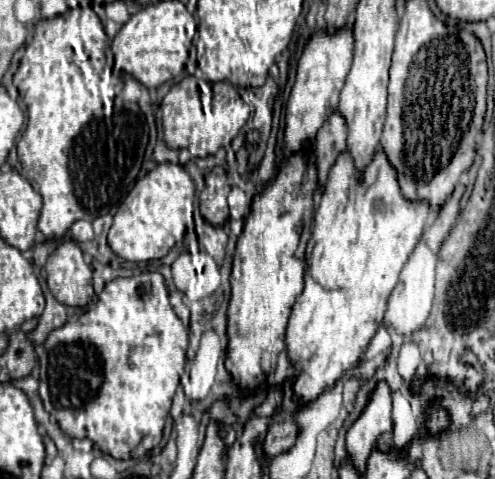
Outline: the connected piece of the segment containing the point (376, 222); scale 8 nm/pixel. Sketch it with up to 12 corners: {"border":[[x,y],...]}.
{"border":[[332,166],[284,340],[302,408],[362,362],[428,204]]}

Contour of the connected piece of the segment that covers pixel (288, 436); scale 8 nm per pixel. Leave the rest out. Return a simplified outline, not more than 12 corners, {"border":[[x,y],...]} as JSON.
{"border":[[294,418],[270,424],[262,442],[268,460],[290,450],[298,438]]}

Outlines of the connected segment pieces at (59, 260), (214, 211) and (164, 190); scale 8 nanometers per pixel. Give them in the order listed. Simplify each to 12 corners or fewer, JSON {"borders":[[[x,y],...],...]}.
{"borders":[[[74,240],[46,262],[48,288],[66,306],[84,308],[92,268]],[[222,166],[206,174],[200,212],[212,226],[228,220],[230,184]],[[158,164],[108,232],[128,262],[164,258],[196,235],[194,182]]]}

